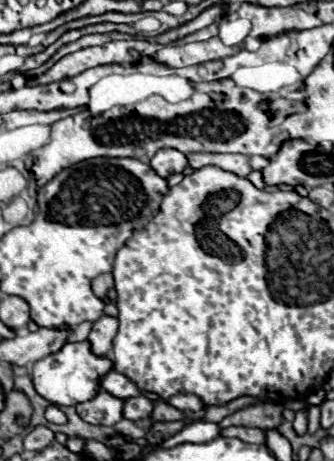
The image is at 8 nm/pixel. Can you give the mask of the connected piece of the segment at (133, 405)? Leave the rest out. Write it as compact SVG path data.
M146 395L132 397L132 399L126 399L126 405L124 405L124 417L130 419L130 421L148 419L150 413L152 413L152 409L154 409L154 403L152 403Z

